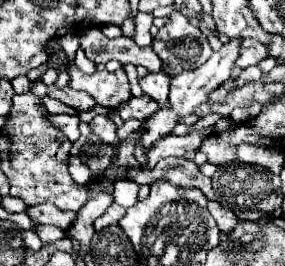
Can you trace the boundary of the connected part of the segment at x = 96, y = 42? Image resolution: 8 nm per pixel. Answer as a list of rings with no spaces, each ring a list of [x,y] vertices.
[[[88,27],[88,31],[80,31],[80,45],[86,51],[86,57],[96,65],[104,65],[110,59],[120,61],[122,65],[142,65],[148,71],[164,71],[162,59],[152,51],[152,47],[138,47],[132,39],[108,39],[98,27]]]

